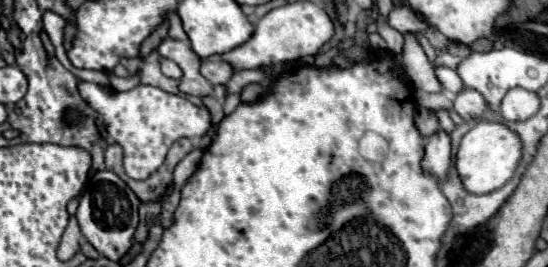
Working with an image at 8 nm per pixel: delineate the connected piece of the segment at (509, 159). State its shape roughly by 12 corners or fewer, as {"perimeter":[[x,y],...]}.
{"perimeter":[[479,120],[461,138],[463,188],[489,194],[513,176],[521,142]]}

